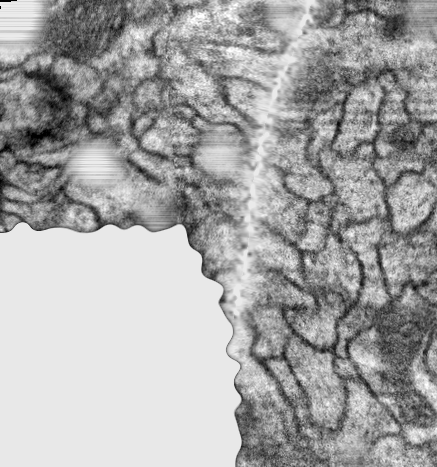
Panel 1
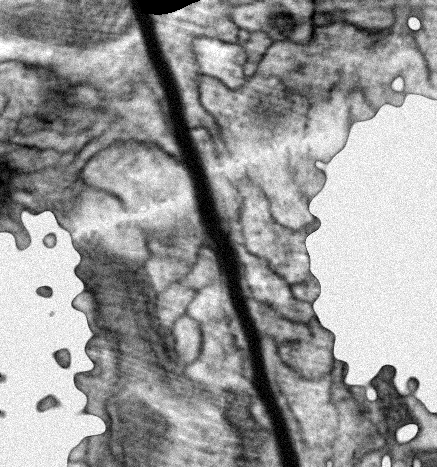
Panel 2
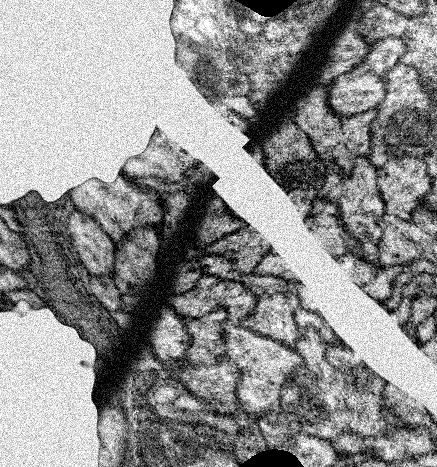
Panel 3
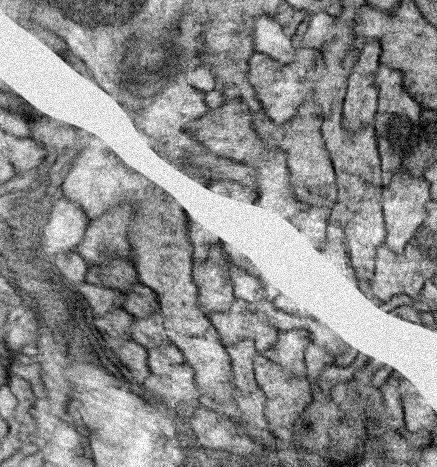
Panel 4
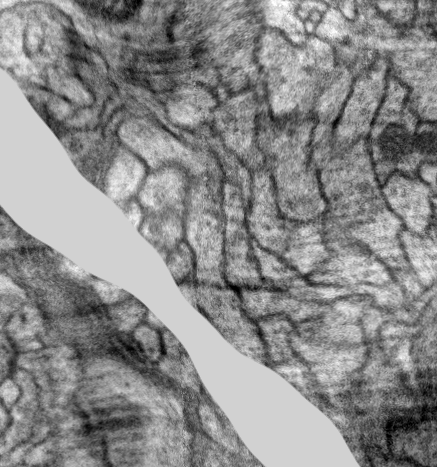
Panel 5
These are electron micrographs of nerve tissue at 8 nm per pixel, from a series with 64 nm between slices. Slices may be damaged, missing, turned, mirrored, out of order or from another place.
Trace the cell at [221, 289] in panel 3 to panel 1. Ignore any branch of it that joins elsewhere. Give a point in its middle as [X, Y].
[266, 289]

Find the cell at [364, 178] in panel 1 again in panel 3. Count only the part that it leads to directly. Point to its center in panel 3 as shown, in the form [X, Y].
[340, 140]

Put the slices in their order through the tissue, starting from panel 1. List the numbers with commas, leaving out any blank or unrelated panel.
1, 2, 5, 4, 3

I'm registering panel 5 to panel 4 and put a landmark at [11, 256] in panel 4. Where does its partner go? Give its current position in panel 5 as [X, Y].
[17, 255]

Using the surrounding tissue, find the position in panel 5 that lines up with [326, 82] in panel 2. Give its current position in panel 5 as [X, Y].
[366, 62]

